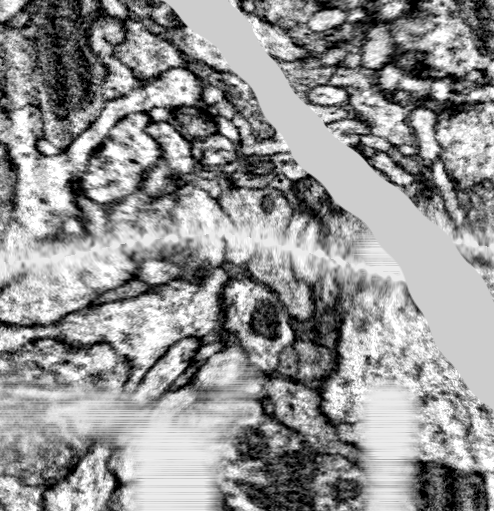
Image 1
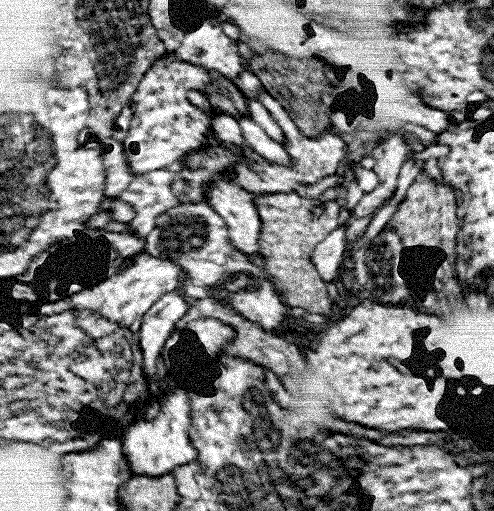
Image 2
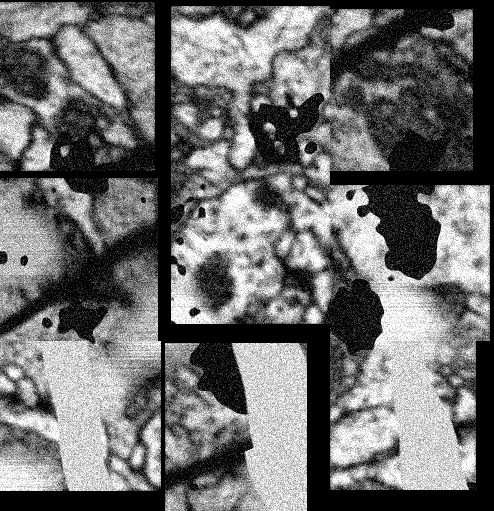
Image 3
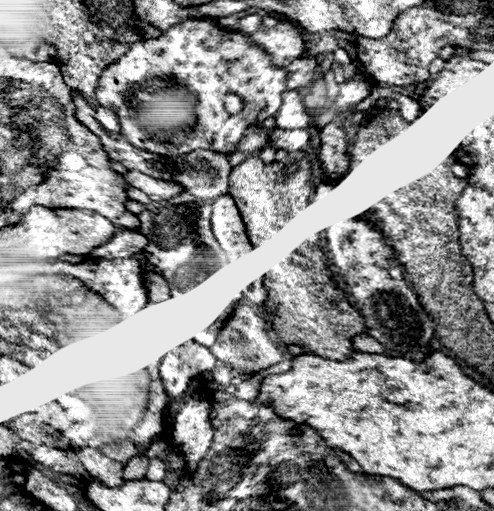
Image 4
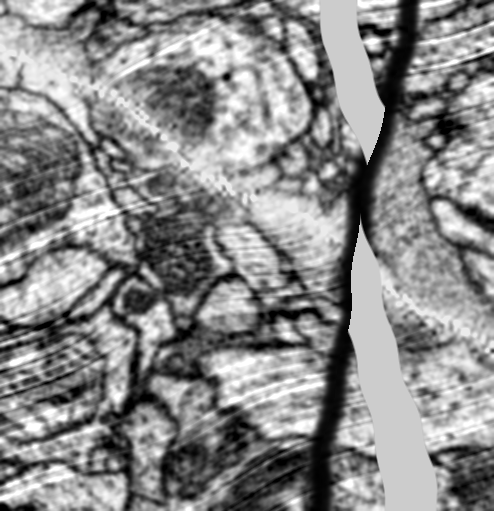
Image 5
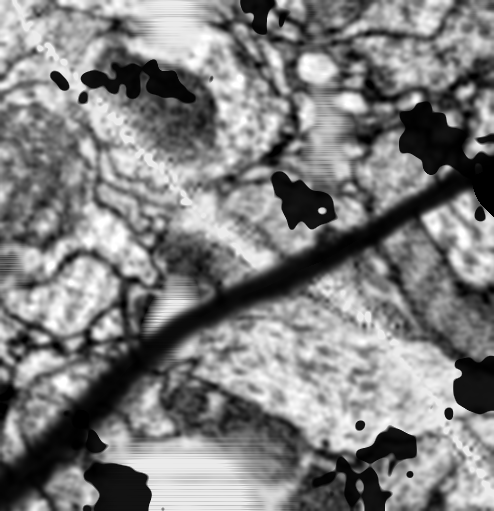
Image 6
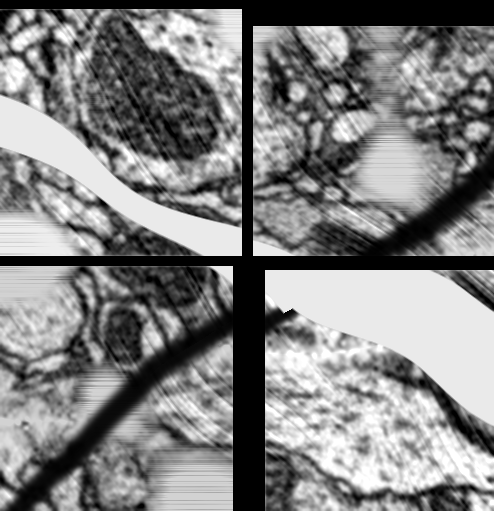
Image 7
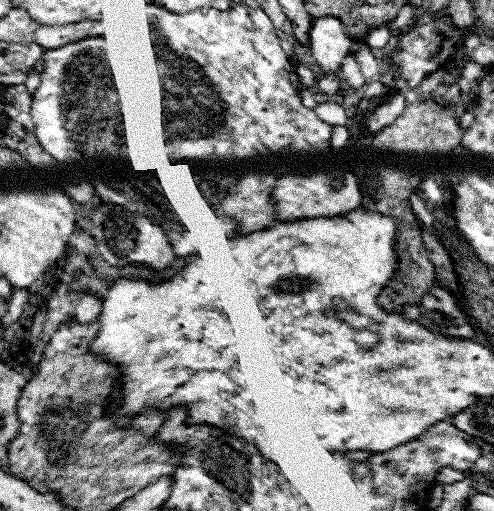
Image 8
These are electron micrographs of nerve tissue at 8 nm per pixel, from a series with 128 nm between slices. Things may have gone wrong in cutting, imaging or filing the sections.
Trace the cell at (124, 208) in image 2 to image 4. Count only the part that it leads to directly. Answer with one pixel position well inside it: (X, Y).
(184, 247)

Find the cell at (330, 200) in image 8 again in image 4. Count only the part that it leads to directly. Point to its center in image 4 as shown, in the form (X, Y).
(228, 227)

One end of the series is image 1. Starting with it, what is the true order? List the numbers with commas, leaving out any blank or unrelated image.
1, 2, 3, 4, 5, 6, 7, 8

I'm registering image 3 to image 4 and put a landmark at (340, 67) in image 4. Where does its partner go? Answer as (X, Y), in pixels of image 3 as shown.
(227, 110)

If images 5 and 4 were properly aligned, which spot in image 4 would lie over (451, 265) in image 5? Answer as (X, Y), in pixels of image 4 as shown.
(466, 292)

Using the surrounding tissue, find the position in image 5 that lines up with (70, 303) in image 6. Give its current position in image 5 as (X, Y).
(40, 297)

